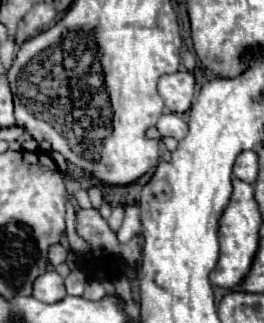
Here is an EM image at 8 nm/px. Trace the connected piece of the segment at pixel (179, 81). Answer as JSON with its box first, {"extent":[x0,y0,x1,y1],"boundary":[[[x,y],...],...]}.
{"extent":[157,72,195,114],"boundary":[[[175,72],[159,78],[157,90],[171,112],[185,114],[195,96],[195,78],[191,72]]]}

